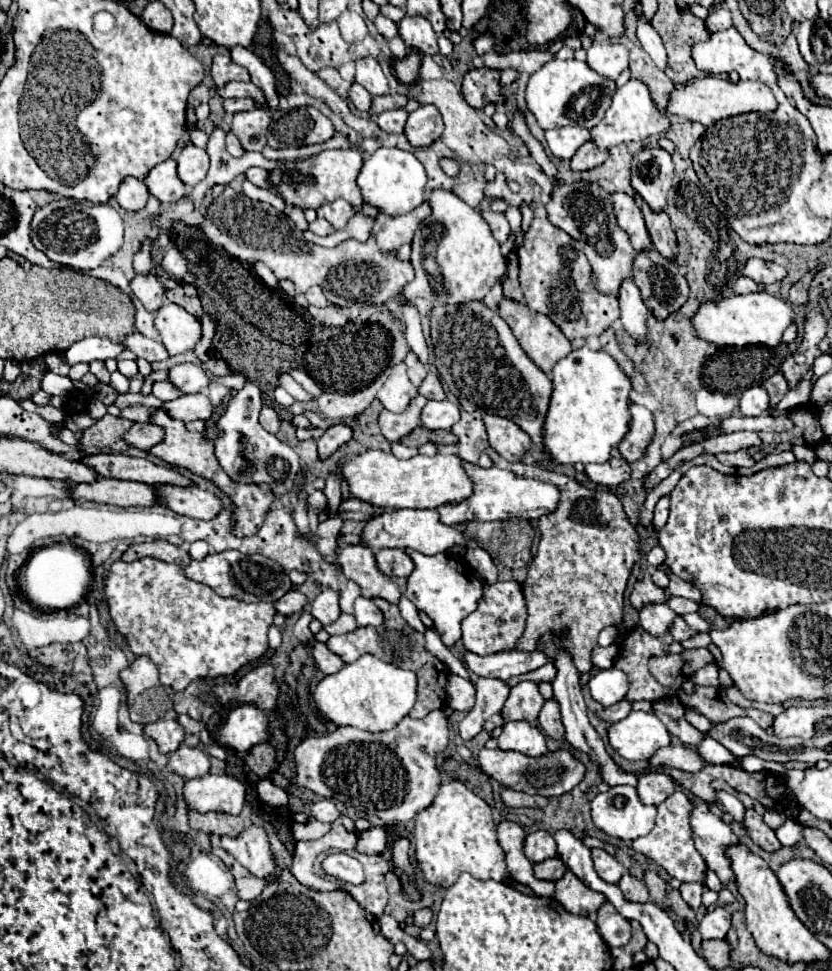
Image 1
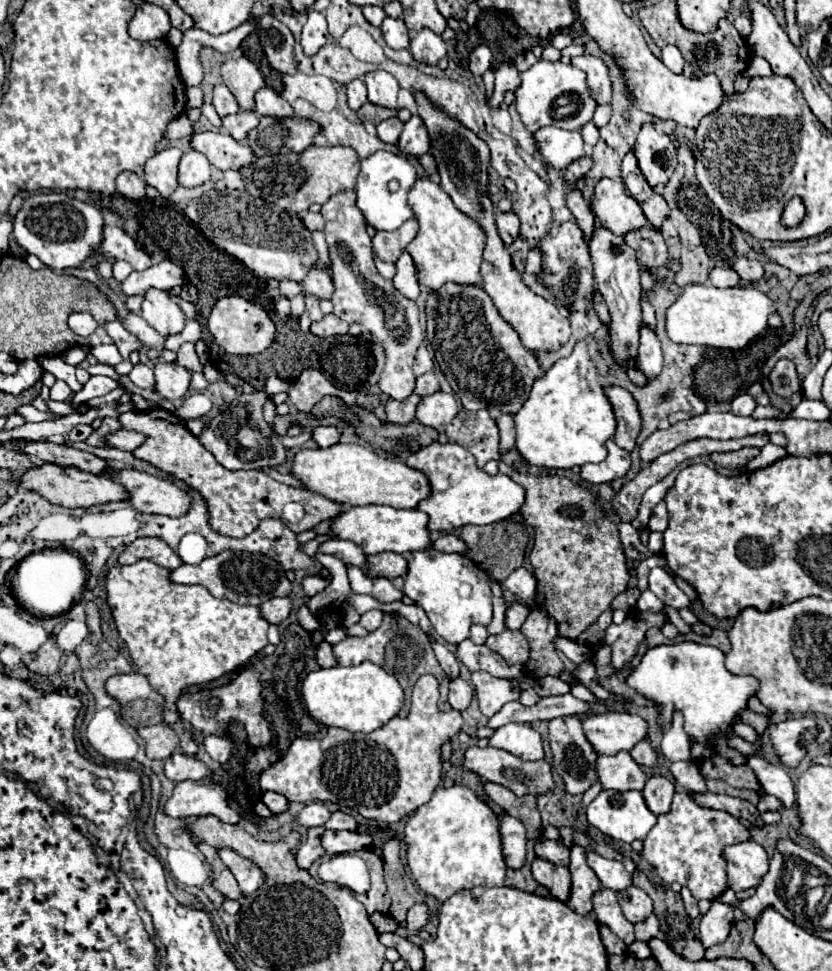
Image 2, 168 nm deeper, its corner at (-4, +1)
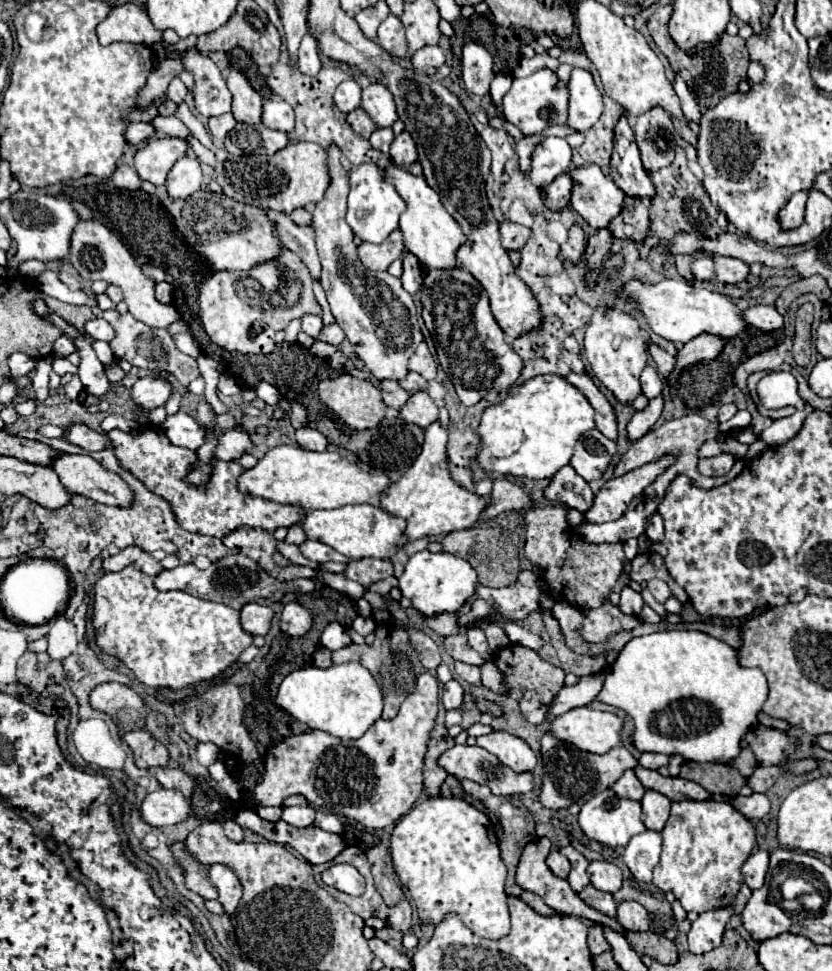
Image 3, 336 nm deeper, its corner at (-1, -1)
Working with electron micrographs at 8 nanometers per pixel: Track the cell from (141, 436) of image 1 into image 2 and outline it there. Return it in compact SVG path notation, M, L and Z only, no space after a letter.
M117 430L113 434L107 436L107 444L113 448L121 448L121 450L135 450L139 448L147 438L141 432L131 432L131 430Z

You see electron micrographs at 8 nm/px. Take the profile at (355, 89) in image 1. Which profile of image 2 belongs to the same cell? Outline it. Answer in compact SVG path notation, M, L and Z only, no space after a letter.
M351 80L347 86L347 104L353 110L359 110L365 102L367 102L367 88L363 84L363 80Z

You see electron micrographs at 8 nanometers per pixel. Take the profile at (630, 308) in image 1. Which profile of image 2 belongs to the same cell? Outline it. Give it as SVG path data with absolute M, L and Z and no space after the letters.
M645 324L641 326L639 334L641 334L641 338L639 338L637 362L639 362L639 366L641 366L641 370L645 372L647 378L655 378L661 372L661 364L663 364L663 354L661 354L659 338L657 338L655 330L651 330Z

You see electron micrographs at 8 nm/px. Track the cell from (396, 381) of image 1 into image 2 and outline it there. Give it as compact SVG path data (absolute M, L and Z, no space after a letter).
M355 192L335 194L321 210L325 218L325 238L331 258L331 278L335 284L333 294L333 314L353 324L359 322L365 330L381 338L387 354L387 364L379 380L379 388L393 400L405 400L415 390L413 358L423 342L423 330L419 324L417 304L401 296L391 280L379 276L373 266L373 248L367 234L367 222L355 204Z

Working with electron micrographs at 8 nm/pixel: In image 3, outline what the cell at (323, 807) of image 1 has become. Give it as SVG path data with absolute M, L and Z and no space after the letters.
M294 806L294 808L284 808L284 814L282 814L282 820L286 820L290 826L296 826L296 828L306 828L306 826L312 826L314 824L314 808L312 806Z

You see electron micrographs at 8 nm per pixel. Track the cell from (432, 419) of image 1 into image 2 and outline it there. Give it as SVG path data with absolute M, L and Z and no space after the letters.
M435 392L431 396L425 396L419 402L415 418L421 424L439 430L441 426L449 424L457 416L457 412L459 412L459 408L457 408L457 402L455 402L455 398L451 394Z

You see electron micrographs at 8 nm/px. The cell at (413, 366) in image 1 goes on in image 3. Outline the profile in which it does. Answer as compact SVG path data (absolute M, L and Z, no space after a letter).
M422 342L418 346L418 350L414 352L414 356L410 358L408 368L414 370L414 372L418 372L418 374L422 374L426 380L434 380L436 378L436 362L434 362L434 356L430 354L426 342Z

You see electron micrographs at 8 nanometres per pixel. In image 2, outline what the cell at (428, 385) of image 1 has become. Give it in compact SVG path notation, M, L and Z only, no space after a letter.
M429 372L429 374L423 374L423 376L419 376L417 378L417 386L415 386L415 394L417 396L429 396L429 394L435 394L435 392L439 392L441 390L441 386L439 386L439 380L437 380L437 376L433 374L433 372Z

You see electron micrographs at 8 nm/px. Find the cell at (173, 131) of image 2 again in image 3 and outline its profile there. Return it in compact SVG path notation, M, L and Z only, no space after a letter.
M134 122L130 126L126 126L124 130L124 140L130 144L142 144L144 140L148 140L150 136L154 136L154 128L148 122Z

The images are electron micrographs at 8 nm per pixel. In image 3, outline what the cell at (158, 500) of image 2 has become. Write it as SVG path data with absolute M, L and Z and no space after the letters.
M60 454L60 458L52 462L52 470L56 470L60 482L64 482L64 488L70 494L80 494L80 496L92 498L94 502L102 502L108 506L124 506L124 508L128 508L134 500L132 490L118 474L106 470L102 464L98 464L94 458L86 454Z

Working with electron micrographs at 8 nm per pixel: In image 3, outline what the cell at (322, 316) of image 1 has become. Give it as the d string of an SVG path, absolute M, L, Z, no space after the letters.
M330 324L330 326L324 326L322 328L322 332L320 332L320 336L318 336L318 340L322 340L322 342L328 342L328 344L332 344L332 346L338 346L338 344L342 344L344 342L344 332L342 332L342 328L338 326L338 324Z

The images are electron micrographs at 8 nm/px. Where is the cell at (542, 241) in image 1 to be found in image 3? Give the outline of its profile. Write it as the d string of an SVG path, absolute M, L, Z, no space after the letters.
M574 224L568 232L568 240L560 246L560 256L562 260L568 260L572 264L576 264L580 258L582 258L582 252L584 252L584 246L586 246L586 236L584 236L584 230Z

